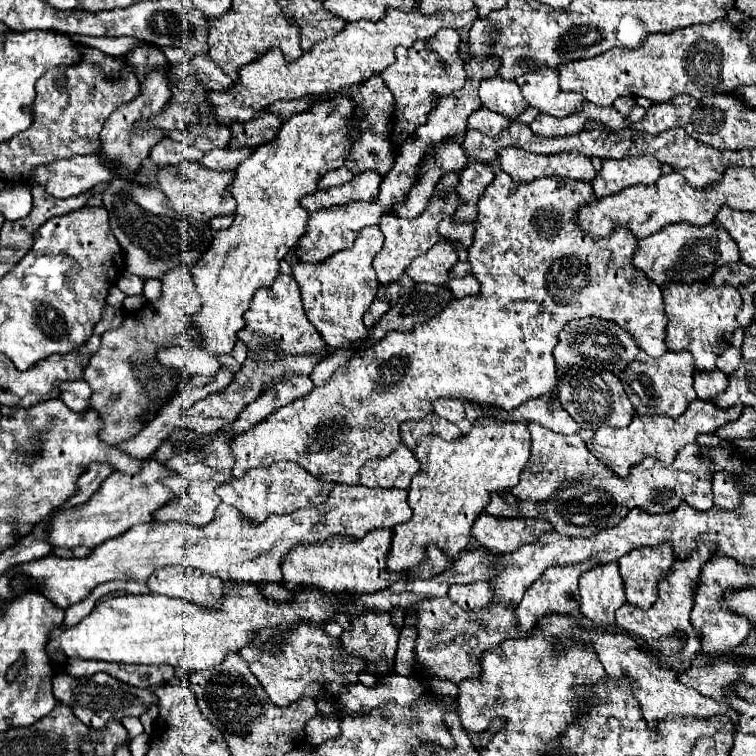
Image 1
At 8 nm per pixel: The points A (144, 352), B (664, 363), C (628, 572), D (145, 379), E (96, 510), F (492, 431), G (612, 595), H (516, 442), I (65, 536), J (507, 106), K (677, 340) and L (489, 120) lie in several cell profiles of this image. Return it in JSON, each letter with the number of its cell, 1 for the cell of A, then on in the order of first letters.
{"A":1,"B":2,"C":3,"D":1,"E":4,"F":5,"G":6,"H":5,"I":4,"J":7,"K":8,"L":9}

